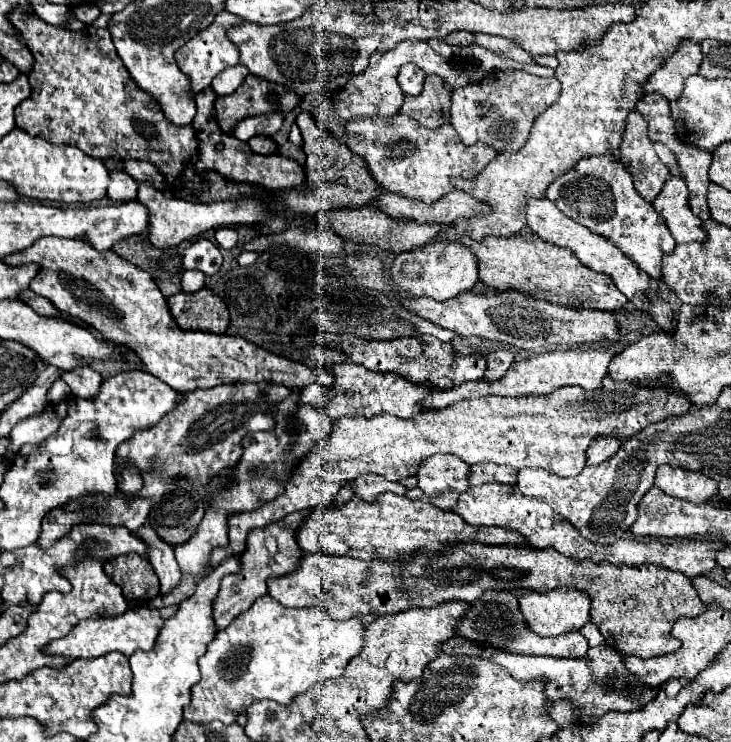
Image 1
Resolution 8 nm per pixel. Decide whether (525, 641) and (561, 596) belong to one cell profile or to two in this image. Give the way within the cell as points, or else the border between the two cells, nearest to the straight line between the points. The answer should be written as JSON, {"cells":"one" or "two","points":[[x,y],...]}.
{"cells":"two","points":[[518,598],[519,610],[523,615],[527,630],[534,632],[536,635],[548,638],[570,634],[572,631],[579,631]]}

